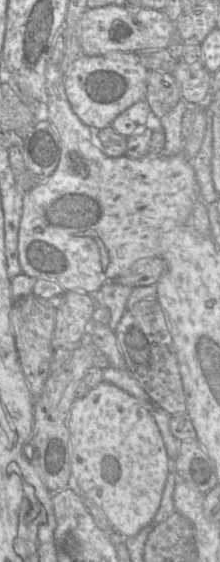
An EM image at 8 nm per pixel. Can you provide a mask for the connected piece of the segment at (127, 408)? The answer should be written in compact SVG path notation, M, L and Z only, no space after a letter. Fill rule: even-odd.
M102 381L81 399L76 399L69 413L70 466L80 493L97 504L114 531L124 538L136 535L156 515L171 469L159 428L143 404L117 386Z

